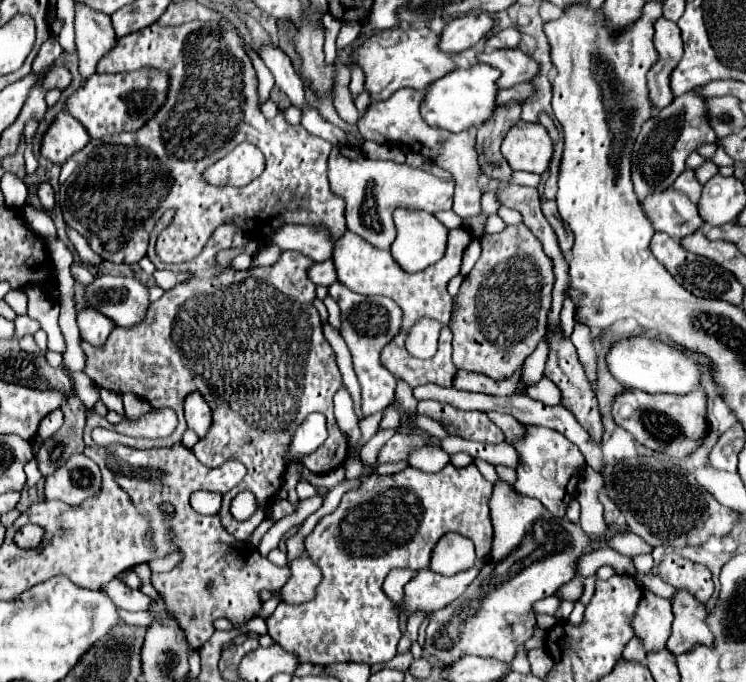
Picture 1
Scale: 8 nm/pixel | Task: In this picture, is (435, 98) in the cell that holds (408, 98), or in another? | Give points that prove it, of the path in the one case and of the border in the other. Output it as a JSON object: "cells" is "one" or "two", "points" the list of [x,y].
{"cells":"two","points":[[424,91],[420,113],[423,120],[429,126],[442,128],[454,133],[465,131],[467,128],[478,127]]}

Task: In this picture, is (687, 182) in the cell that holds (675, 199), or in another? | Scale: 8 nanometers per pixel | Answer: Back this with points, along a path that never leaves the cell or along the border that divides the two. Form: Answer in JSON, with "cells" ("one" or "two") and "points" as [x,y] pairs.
{"cells":"two","points":[[673,185],[673,188],[685,192],[685,194],[687,194],[687,196],[691,199],[691,202],[694,202],[697,205]]}

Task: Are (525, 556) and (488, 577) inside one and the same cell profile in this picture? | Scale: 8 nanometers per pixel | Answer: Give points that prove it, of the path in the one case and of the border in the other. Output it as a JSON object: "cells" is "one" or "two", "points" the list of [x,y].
{"cells":"one","points":[[507,563]]}

